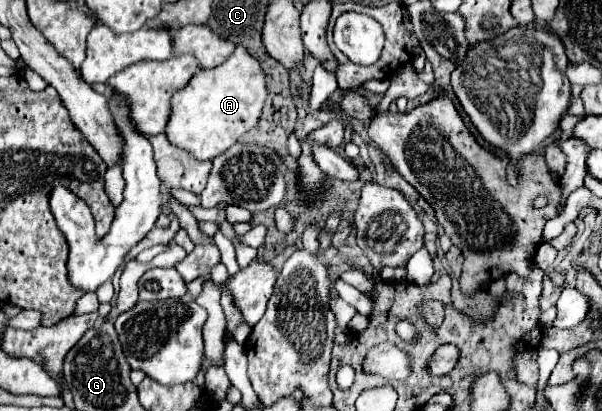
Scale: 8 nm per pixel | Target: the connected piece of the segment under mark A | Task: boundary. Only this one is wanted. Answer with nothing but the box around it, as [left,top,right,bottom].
[165,45,267,159]

